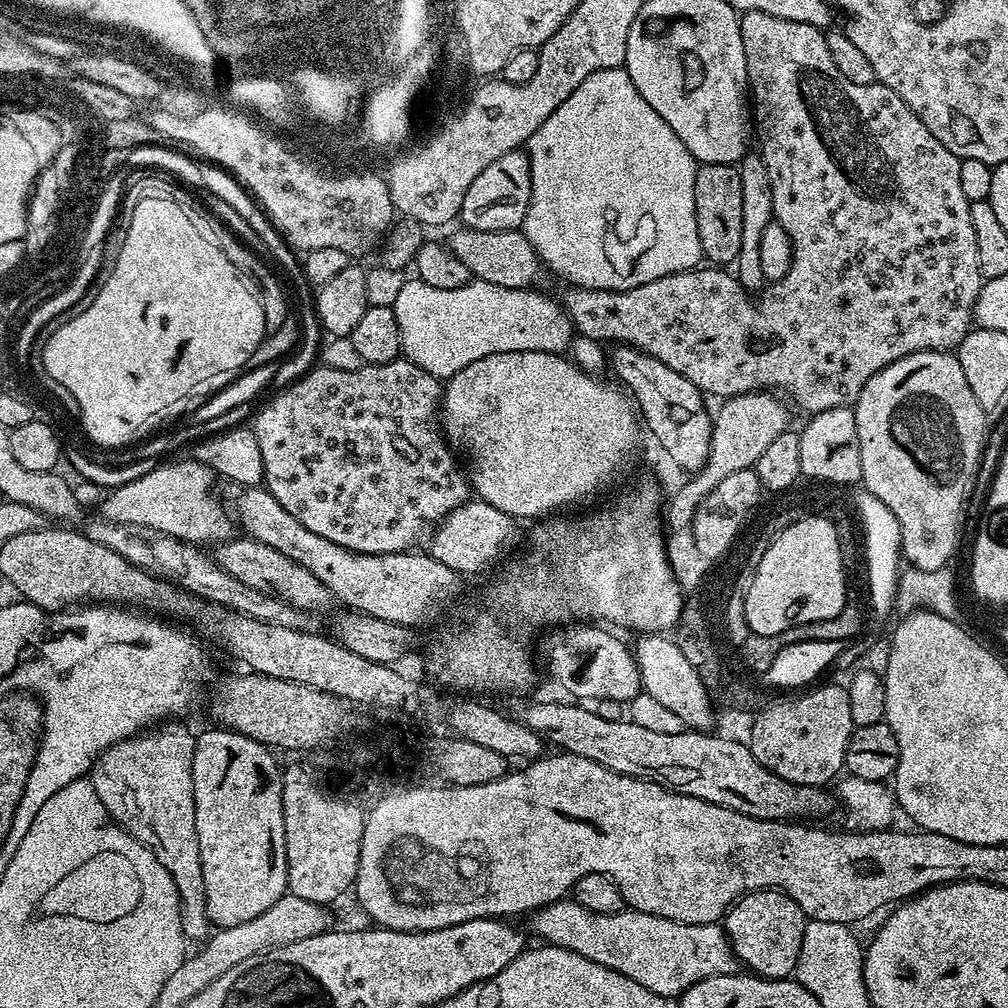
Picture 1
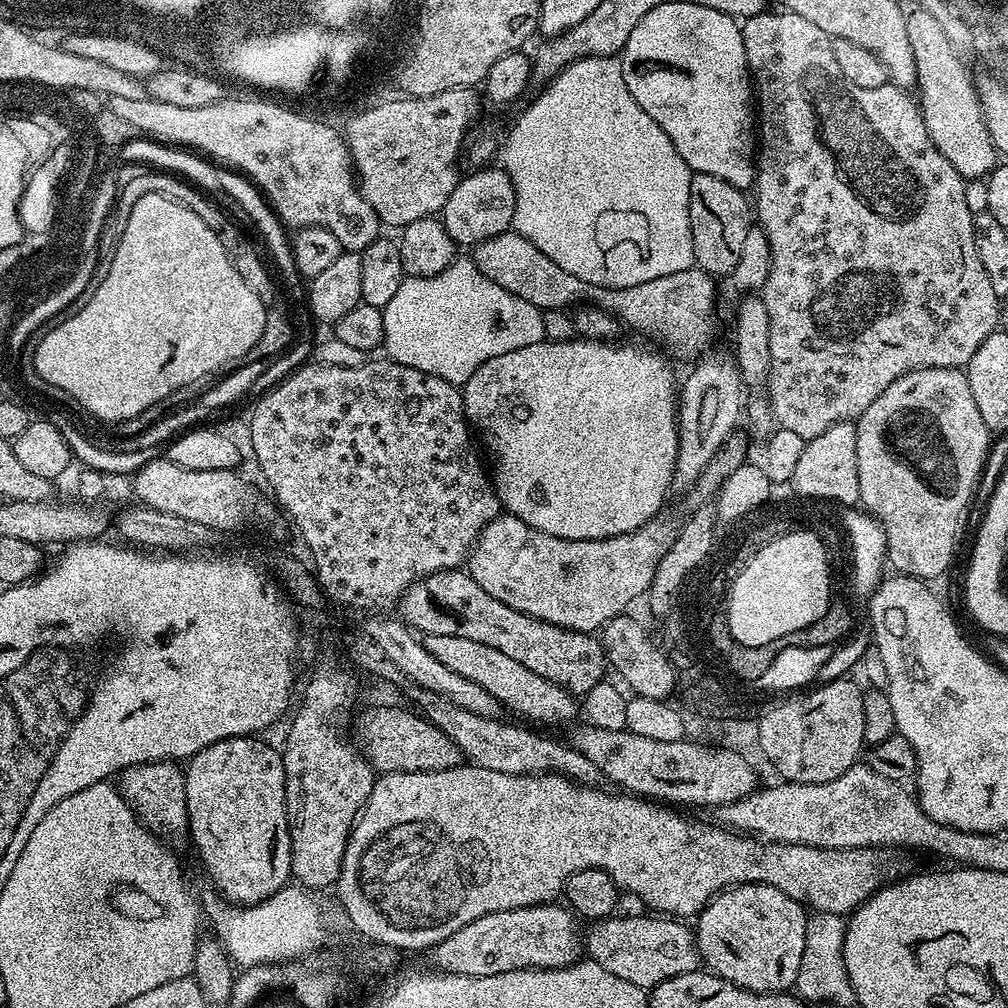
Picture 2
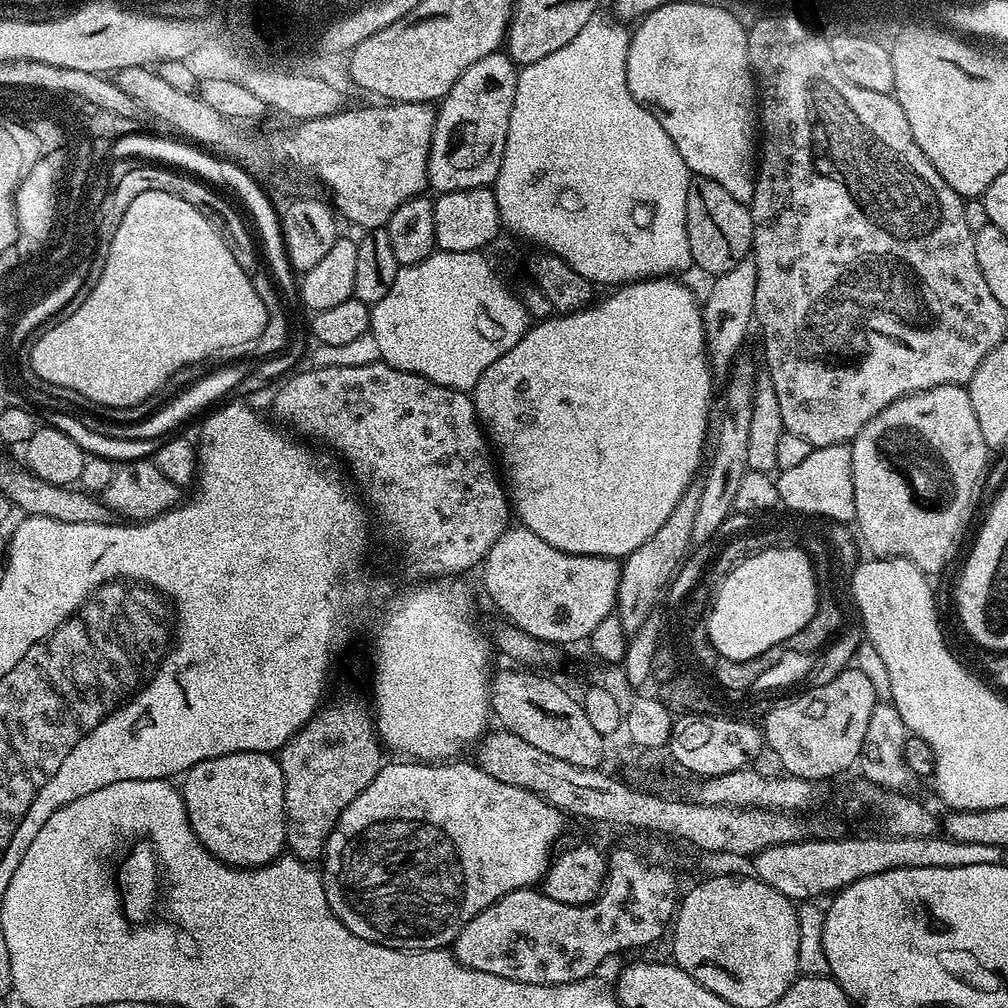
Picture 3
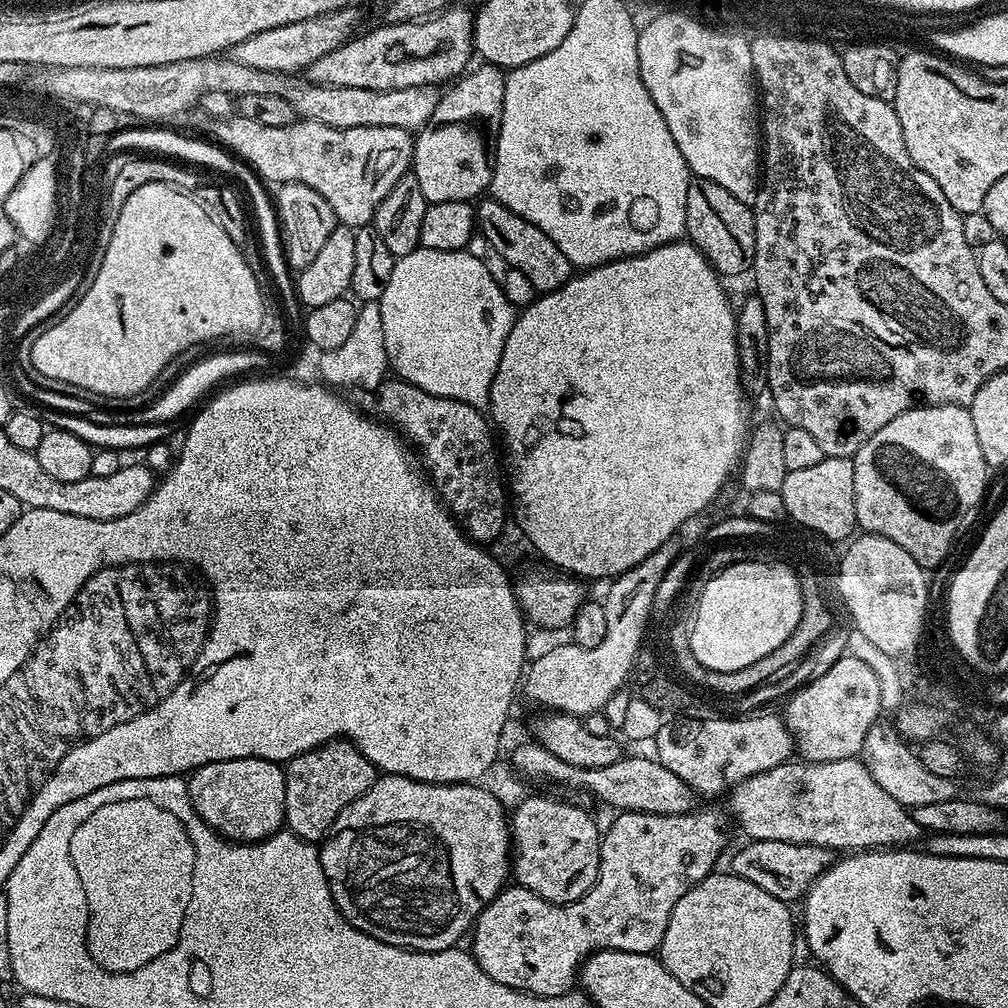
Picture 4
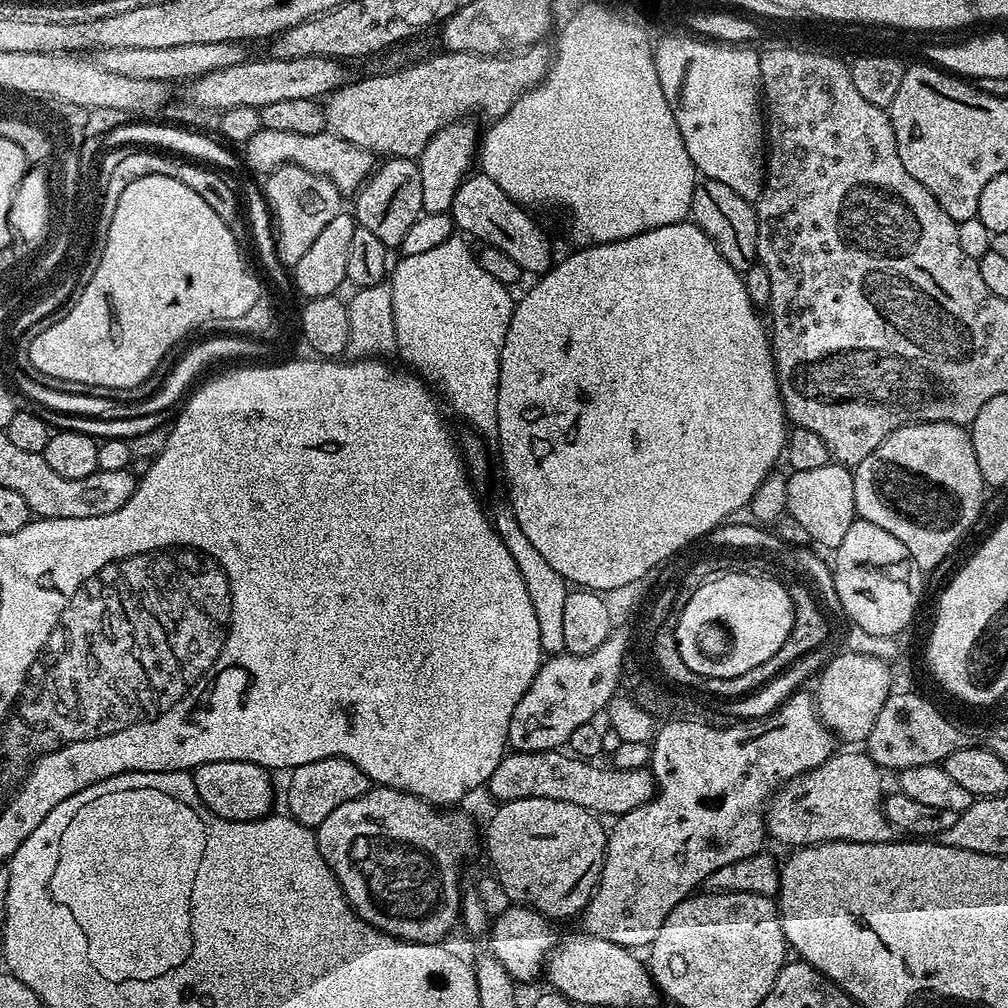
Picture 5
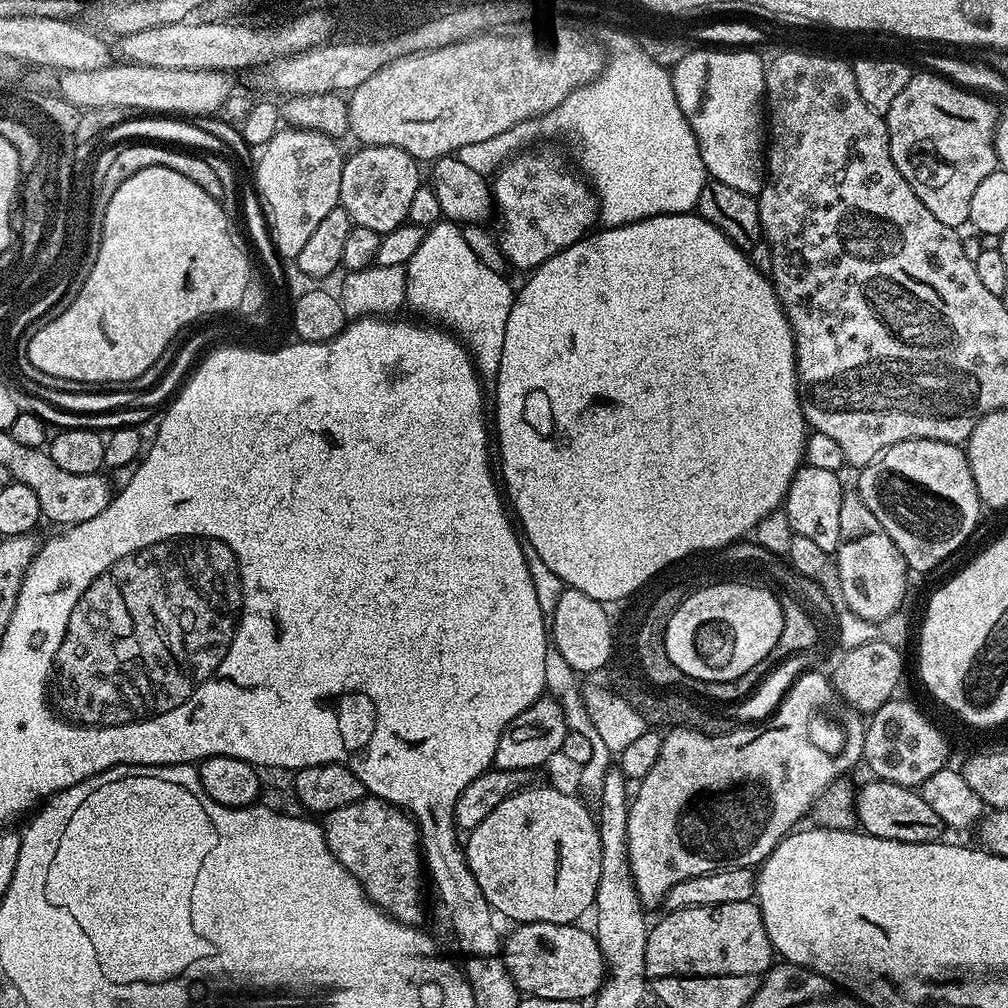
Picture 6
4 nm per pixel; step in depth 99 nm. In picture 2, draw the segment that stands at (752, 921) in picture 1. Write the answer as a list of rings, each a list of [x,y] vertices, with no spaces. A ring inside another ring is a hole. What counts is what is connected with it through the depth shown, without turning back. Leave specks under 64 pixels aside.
[[[734,884],[716,893],[694,920],[703,967],[751,992],[788,992],[798,978],[809,913],[773,884]]]

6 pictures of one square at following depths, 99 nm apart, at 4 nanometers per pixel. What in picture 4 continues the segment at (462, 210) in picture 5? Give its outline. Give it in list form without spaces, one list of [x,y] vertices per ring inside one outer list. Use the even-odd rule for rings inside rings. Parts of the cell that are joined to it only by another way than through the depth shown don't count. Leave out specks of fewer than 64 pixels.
[[[484,198],[475,205],[476,226],[479,235],[484,235],[484,240],[513,268],[516,272],[521,272],[530,283],[537,289],[537,293],[543,294],[558,290],[567,280],[571,280],[574,275],[572,263],[558,250],[554,242],[550,242],[550,237],[542,234],[534,222],[526,222],[522,214],[514,214],[502,202],[494,198]]]

